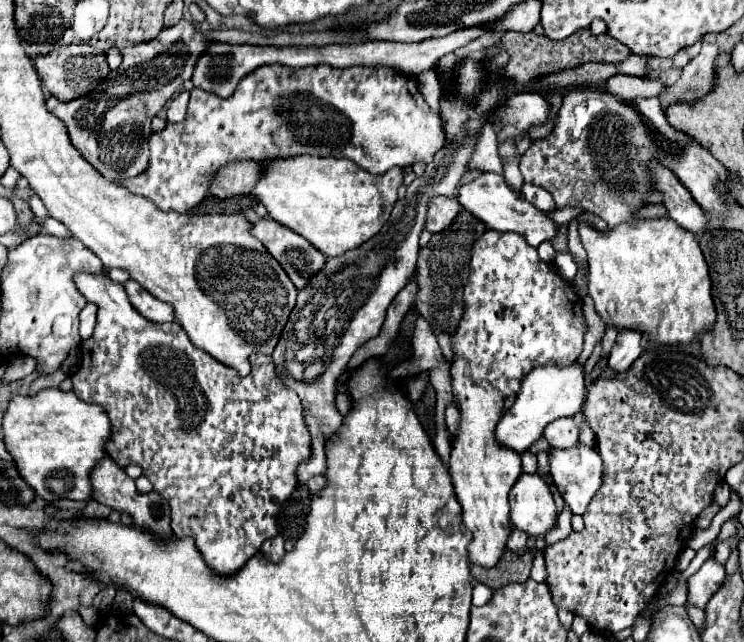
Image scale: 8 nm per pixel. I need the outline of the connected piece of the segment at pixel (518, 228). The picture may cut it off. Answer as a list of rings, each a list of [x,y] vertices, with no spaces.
[[[486,172],[486,174],[480,174],[476,180],[460,186],[458,188],[458,202],[468,212],[472,212],[478,220],[482,220],[488,228],[494,228],[498,232],[522,234],[522,236],[526,236],[526,242],[530,246],[540,246],[542,242],[552,242],[558,236],[558,232],[560,232],[560,226],[546,212],[534,208],[524,198],[516,196],[508,188],[508,184],[504,182],[502,174]]]

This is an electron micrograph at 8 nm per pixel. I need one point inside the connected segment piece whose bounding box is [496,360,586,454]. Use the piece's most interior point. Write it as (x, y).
(552, 391)

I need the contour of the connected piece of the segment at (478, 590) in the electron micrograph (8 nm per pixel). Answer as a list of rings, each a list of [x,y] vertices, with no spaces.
[[[474,584],[474,606],[482,606],[482,604],[486,604],[488,600],[490,600],[490,596],[492,596],[492,590],[488,588],[488,586],[484,586],[484,584]]]

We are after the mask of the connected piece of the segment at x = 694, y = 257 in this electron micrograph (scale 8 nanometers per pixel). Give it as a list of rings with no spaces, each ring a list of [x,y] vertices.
[[[668,216],[654,220],[634,220],[614,230],[596,230],[594,226],[580,222],[578,226],[584,250],[588,254],[588,294],[596,304],[596,312],[608,326],[634,328],[644,332],[652,342],[666,346],[690,344],[696,336],[706,332],[714,322],[714,300],[708,276],[708,266],[698,248],[698,238],[674,224]]]

